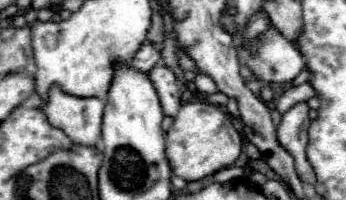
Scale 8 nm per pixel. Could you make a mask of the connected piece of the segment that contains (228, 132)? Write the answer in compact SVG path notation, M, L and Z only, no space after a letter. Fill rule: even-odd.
M184 102L174 118L172 128L166 132L166 156L172 164L172 172L186 182L202 180L228 168L238 160L242 152L242 136L232 128L230 118L214 104L208 102Z

